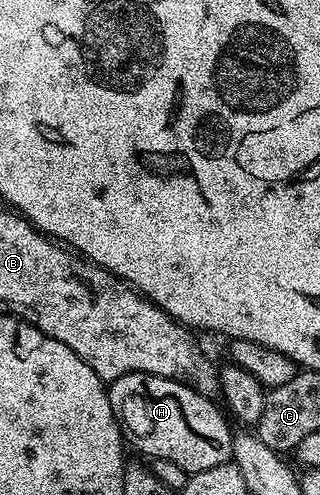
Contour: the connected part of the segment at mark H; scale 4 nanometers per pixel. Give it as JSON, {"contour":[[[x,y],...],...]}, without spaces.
{"contour":[[[128,372],[115,382],[109,383],[108,389],[112,412],[118,418],[118,425],[122,428],[125,441],[129,445],[131,442],[140,453],[147,454],[147,459],[172,460],[172,464],[184,468],[187,475],[204,472],[204,468],[216,468],[216,464],[231,461],[234,434],[232,429],[230,430],[231,423],[227,415],[221,409],[218,411],[211,399],[205,398],[185,381],[156,376],[148,372]]]}

